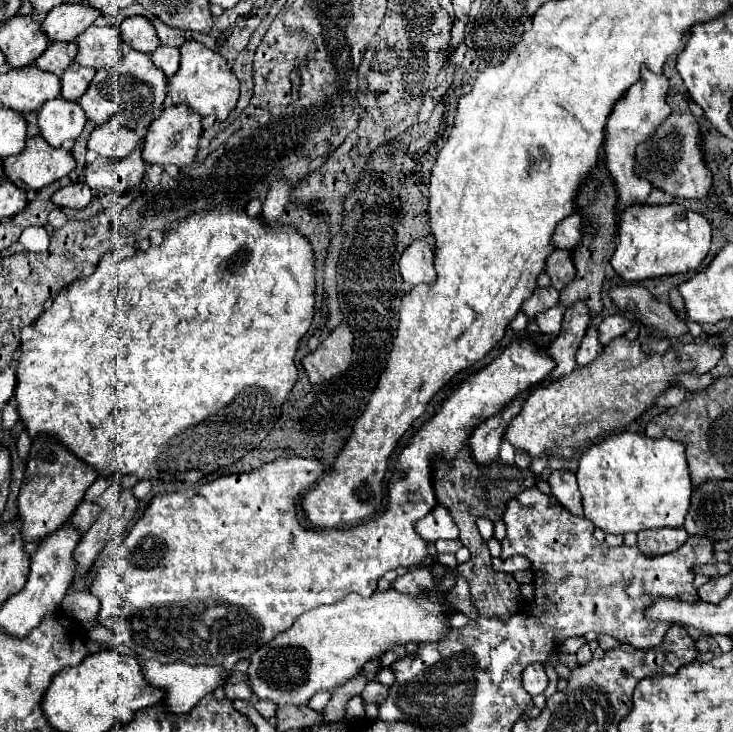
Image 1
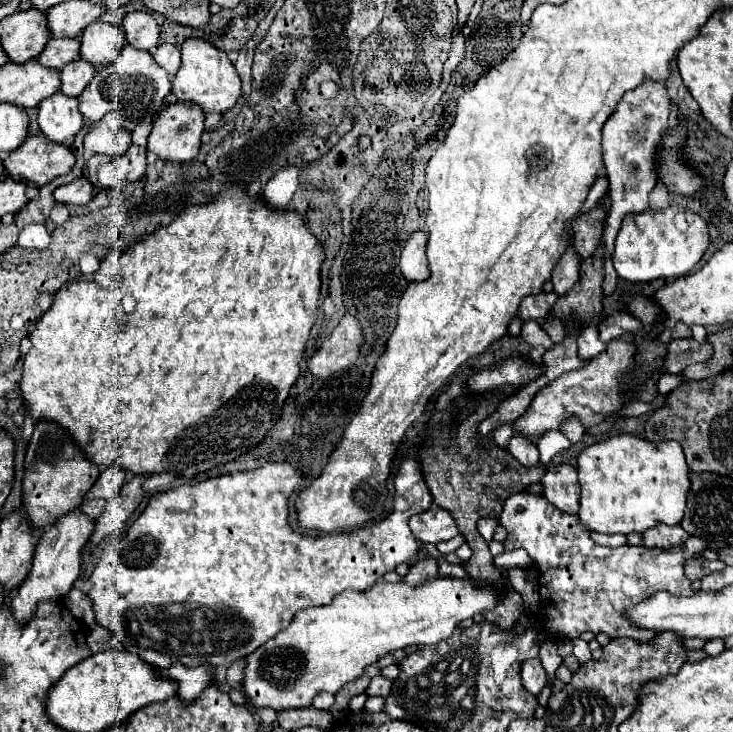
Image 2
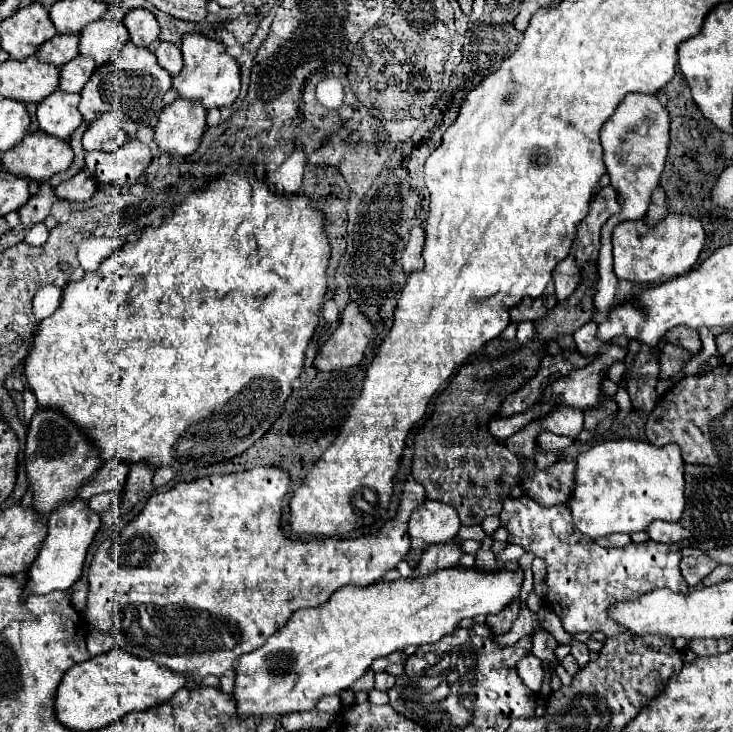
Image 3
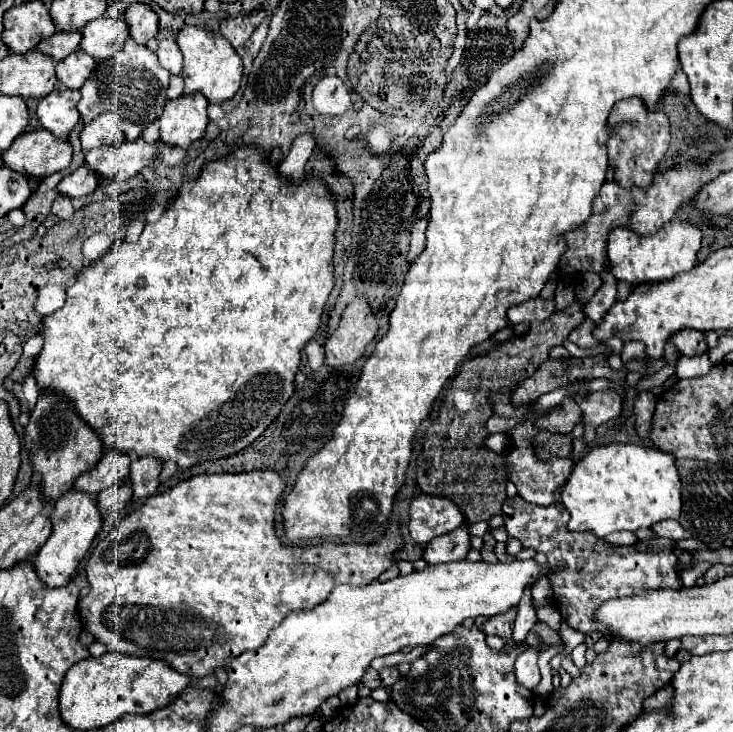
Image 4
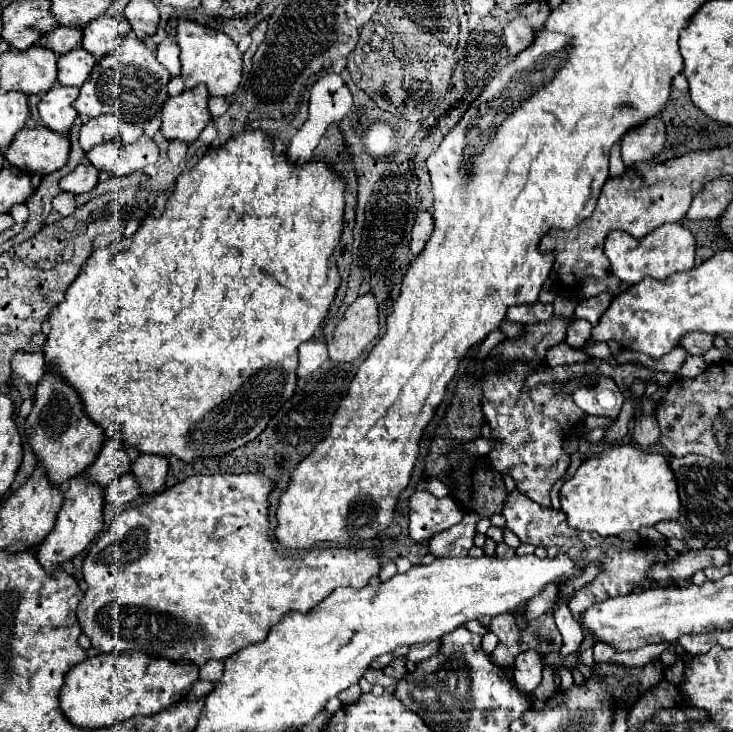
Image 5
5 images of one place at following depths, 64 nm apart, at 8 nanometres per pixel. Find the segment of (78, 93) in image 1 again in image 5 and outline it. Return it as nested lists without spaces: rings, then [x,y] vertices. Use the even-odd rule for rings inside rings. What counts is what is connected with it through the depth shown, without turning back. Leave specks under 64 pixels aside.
[[[74,48],[72,52],[58,58],[58,82],[62,86],[82,86],[90,76],[96,60],[84,48]]]

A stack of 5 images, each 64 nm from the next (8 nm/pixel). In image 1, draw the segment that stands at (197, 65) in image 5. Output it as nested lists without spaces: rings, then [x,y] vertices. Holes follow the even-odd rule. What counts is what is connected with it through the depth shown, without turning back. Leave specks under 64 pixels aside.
[[[186,42],[180,48],[180,54],[182,54],[182,62],[178,74],[174,74],[168,80],[168,96],[172,98],[174,104],[186,104],[202,118],[214,116],[216,122],[224,122],[230,116],[230,112],[236,108],[240,94],[240,82],[236,82],[232,70],[226,66],[226,60],[198,42]]]

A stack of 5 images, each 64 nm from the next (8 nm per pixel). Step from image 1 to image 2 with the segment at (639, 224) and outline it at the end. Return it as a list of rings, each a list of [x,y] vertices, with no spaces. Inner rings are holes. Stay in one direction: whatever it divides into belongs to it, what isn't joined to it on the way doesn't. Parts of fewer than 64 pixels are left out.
[[[680,206],[664,210],[644,210],[640,214],[626,214],[616,236],[612,264],[620,278],[628,282],[650,282],[656,278],[676,278],[690,274],[702,260],[710,244],[710,234],[704,218]]]

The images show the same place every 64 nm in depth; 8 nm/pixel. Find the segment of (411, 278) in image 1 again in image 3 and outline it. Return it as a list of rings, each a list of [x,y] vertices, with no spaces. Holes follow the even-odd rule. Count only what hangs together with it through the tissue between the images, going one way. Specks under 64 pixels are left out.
[[[414,226],[410,232],[410,240],[402,252],[402,268],[406,274],[422,270],[422,266],[424,266],[422,248],[424,248],[424,228]]]

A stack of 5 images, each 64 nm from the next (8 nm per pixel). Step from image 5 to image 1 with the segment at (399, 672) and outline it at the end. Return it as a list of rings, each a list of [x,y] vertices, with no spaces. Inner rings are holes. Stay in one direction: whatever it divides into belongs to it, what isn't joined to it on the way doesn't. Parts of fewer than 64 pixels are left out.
[[[374,680],[374,682],[370,682],[370,684],[362,690],[360,696],[362,696],[364,704],[380,704],[380,702],[388,696],[388,688],[382,686],[382,684],[378,684],[378,682]]]

